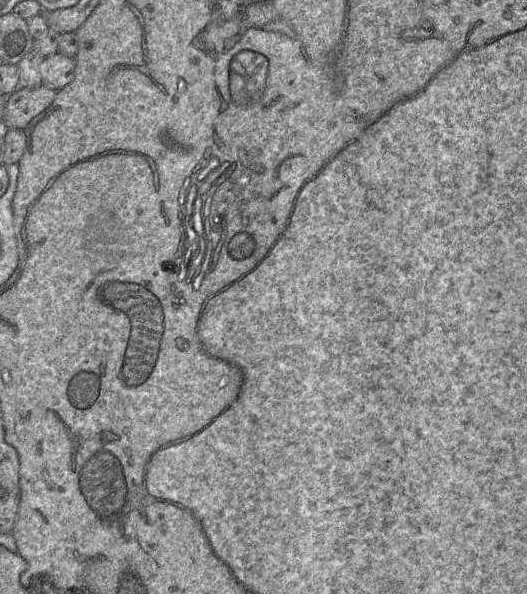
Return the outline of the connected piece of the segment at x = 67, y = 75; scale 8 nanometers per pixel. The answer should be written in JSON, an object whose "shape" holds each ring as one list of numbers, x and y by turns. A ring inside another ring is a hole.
{"shape":[[59,52,45,57,41,63,40,71,43,84,60,90,68,85,74,78,76,61]]}

